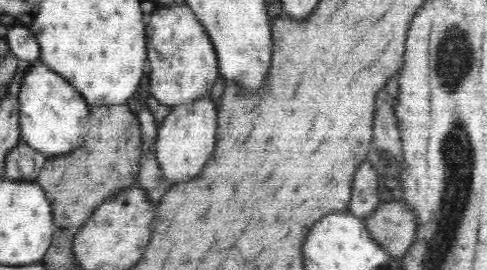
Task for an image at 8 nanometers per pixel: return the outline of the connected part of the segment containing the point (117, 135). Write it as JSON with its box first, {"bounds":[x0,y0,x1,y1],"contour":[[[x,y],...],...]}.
{"bounds":[36,104,142,229],"contour":[[[127,104],[91,106],[84,142],[63,157],[49,157],[36,179],[53,207],[55,229],[82,227],[107,197],[138,181],[142,133],[139,118]]]}

